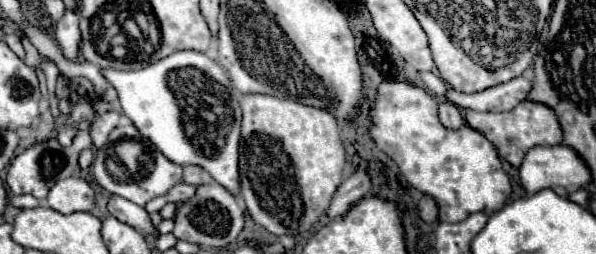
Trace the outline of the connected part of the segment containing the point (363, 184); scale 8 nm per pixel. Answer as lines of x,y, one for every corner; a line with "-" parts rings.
356,171
350,179
346,179
338,191
334,193
332,197
332,203
326,211
326,215
330,219
336,219
336,217
342,217
348,213
348,209
358,203
370,189
370,175
368,171

